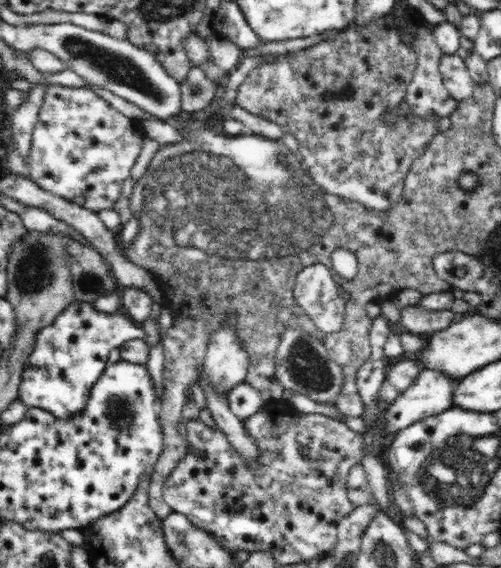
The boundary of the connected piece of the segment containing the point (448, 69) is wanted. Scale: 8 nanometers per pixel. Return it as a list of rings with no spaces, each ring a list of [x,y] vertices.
[[[458,54],[441,57],[440,73],[444,87],[448,90],[450,97],[458,102],[461,99],[469,98],[475,89],[473,76]]]

